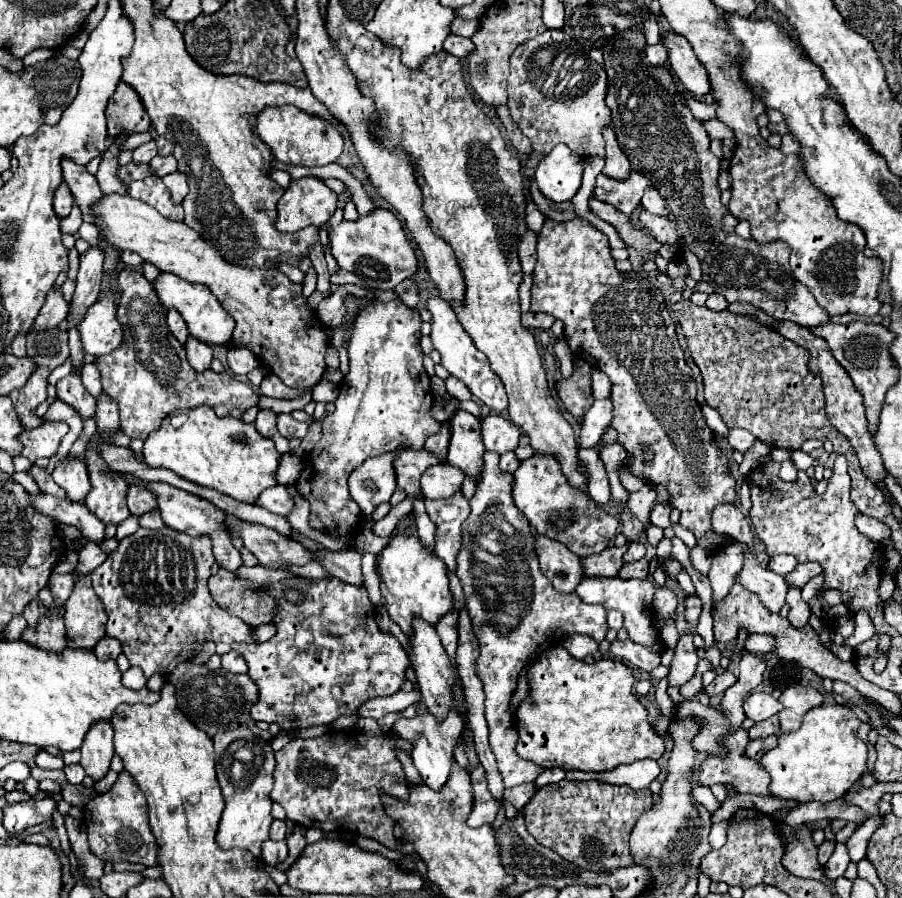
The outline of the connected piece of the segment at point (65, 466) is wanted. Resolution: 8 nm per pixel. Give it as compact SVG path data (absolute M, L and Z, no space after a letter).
M67 456L63 458L55 470L53 470L53 480L67 492L67 496L75 502L83 502L87 492L91 490L87 466L81 458Z

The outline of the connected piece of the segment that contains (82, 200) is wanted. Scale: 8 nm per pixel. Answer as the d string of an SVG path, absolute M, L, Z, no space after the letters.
M63 160L63 180L69 186L83 222L93 222L93 214L91 214L91 206L97 204L103 198L103 192L95 180L95 176L91 176L85 166L77 166L71 160Z

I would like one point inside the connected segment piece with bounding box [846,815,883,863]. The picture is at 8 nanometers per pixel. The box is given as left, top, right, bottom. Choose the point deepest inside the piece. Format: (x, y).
(857, 845)

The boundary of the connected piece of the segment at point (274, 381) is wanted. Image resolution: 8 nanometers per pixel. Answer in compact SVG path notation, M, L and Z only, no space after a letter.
M267 374L267 376L263 378L263 382L261 382L259 388L261 388L261 394L263 394L263 396L271 396L271 398L279 398L281 400L291 400L295 398L295 396L303 394L303 392L299 392L299 390L293 390L293 388L285 386L275 374Z

